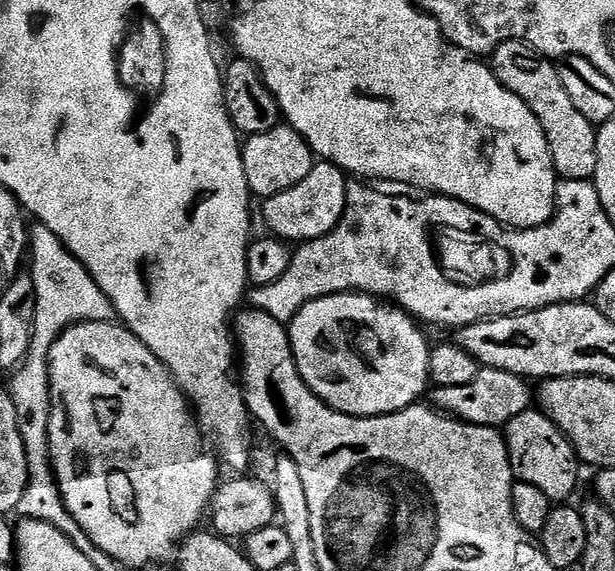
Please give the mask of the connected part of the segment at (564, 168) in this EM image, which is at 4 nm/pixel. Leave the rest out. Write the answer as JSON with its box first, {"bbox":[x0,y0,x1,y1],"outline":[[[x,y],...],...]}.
{"bbox":[489,40,597,182],"outline":[[[506,40],[496,46],[489,57],[489,67],[510,92],[526,102],[541,122],[556,173],[562,179],[564,176],[567,182],[591,180],[597,170],[597,128],[573,104],[573,99],[562,85],[558,67],[521,40]]]}

